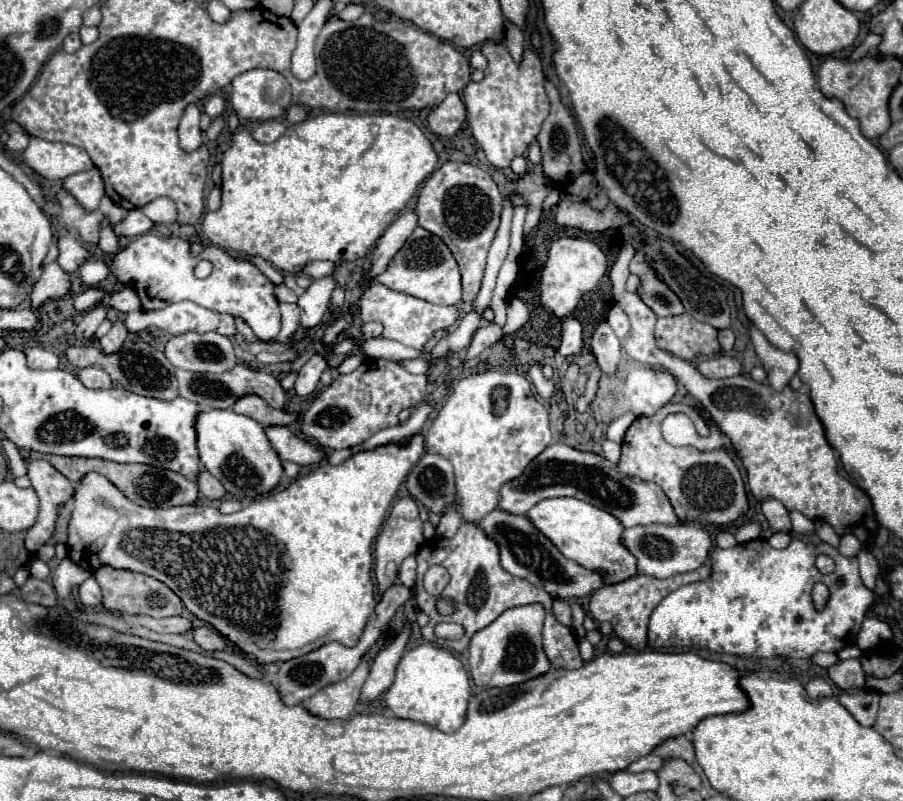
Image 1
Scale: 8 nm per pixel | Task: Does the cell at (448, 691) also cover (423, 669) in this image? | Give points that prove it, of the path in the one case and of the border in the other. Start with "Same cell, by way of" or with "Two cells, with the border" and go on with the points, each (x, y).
Same cell, by way of (436, 679)

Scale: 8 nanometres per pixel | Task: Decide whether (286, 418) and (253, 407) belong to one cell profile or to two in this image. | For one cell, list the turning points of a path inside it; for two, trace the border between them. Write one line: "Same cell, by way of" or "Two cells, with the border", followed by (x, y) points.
Same cell, by way of (269, 418)

